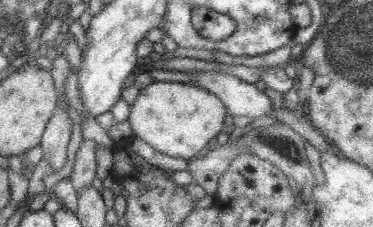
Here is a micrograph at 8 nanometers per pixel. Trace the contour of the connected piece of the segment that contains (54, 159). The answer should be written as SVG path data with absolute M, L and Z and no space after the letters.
M61 109L59 113L53 114L41 136L39 146L42 148L42 158L46 160L53 170L58 171L65 162L65 149L72 134L72 122L68 115Z

